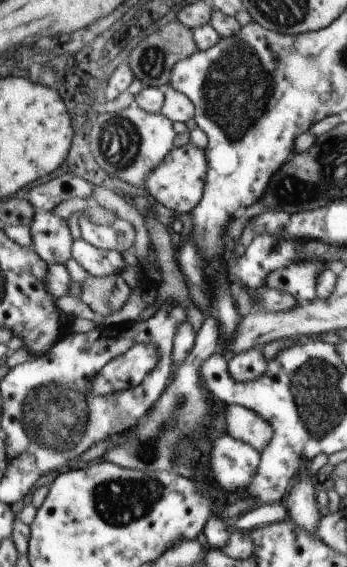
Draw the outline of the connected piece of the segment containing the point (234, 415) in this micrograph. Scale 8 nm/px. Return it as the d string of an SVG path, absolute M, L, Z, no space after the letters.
M228 405L224 412L224 426L230 437L252 445L260 454L272 439L272 426L242 405Z

